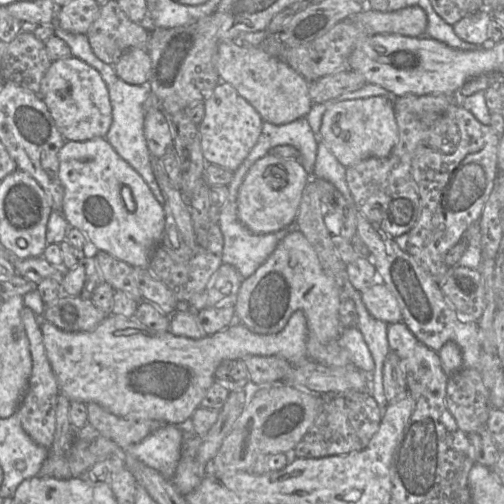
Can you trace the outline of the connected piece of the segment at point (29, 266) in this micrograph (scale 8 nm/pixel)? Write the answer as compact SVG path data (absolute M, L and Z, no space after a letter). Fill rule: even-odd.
M5 251L2 256L15 267L17 275L36 284L47 278L54 279L61 284L64 279L65 273L49 263L43 255L22 259L17 257L12 251Z

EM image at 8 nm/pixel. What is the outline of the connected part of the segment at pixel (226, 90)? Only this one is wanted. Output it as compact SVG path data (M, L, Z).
M219 82L204 101L205 115L199 125L201 148L207 165L235 172L256 145L263 128L257 110L229 83Z

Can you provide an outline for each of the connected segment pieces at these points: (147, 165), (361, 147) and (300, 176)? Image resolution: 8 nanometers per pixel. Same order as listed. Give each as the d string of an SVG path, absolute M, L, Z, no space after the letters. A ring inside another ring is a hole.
M55 20L52 24L54 35L67 43L72 56L81 59L100 73L107 86L112 107L112 124L105 138L119 156L141 175L155 198L164 206L165 198L154 176L151 164L152 155L148 149L144 135L145 112L149 107L155 105L156 102L156 96L152 94L149 84L132 85L124 82L117 76L114 70L114 65L102 62L96 57L86 35L67 32L61 29Z
M372 96L334 104L323 115L320 140L346 168L370 157L388 156L398 142L394 100L397 97Z
M271 154L258 159L242 182L237 199L240 222L255 234L277 232L295 222L304 188L312 176L300 161Z

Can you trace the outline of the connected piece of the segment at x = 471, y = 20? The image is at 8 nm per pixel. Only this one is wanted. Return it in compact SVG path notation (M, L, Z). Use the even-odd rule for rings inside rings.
M485 8L467 15L453 24L453 30L463 41L483 45L491 41L489 27L492 21L493 17L488 9Z

